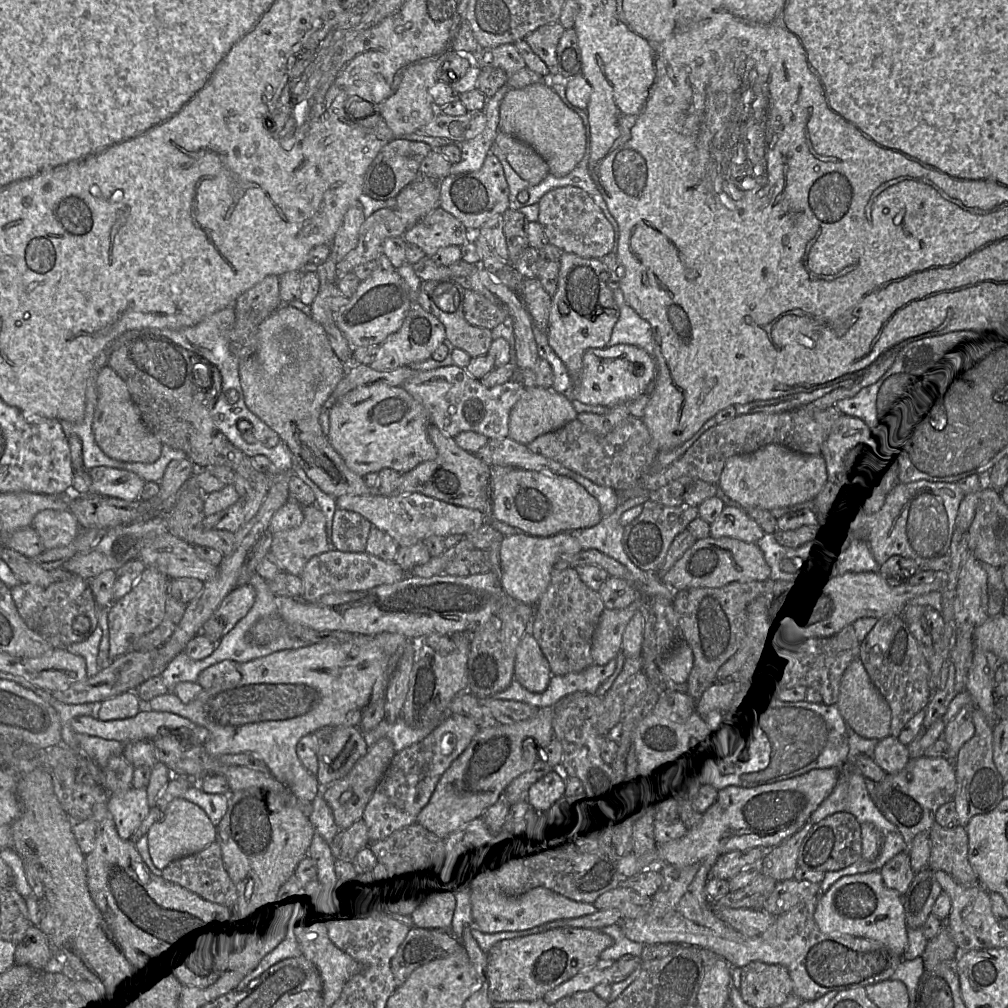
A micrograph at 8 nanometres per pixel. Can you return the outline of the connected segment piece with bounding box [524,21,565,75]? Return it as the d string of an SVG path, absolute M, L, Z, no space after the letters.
M557 21L540 26L524 38L553 75L559 74L556 48L564 31Z

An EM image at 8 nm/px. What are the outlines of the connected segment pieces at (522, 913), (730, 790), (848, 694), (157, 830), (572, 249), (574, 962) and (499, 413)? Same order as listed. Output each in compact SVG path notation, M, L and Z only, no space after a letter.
M537 887L520 896L477 892L474 900L473 924L484 933L527 930L559 919L578 918L598 909L592 903L577 902L544 887Z
M822 768L756 787L726 786L720 789L716 801L703 813L699 823L683 837L665 844L657 843L660 864L686 867L710 855L721 856L737 850L775 847L808 821L812 812L834 790L839 775L836 768Z
M859 657L848 665L842 675L837 705L847 725L858 735L879 741L890 736L891 709Z
M184 799L173 800L163 817L147 832L151 860L158 870L163 870L172 861L195 854L216 841L216 827L206 813L197 805Z
M575 186L552 189L541 197L538 205L538 223L550 244L563 252L587 259L602 259L613 252L613 227L593 198L583 189Z
M562 927L525 937L506 939L493 945L487 955L488 997L494 1002L535 1001L569 980L580 970L593 966L613 938L599 930Z
M455 364L428 371L415 371L401 387L425 407L431 424L444 435L454 438L461 432L472 431L488 439L503 439L509 436L510 412L525 389L516 379L502 385L486 387L465 368Z

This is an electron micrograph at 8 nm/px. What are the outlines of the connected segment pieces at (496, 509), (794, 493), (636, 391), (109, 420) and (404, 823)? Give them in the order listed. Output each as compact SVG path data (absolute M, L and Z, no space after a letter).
M511 469L490 491L492 518L534 537L550 537L597 525L602 514L596 498L566 476Z
M768 444L755 452L730 457L722 470L718 486L744 510L762 508L770 511L814 499L829 479L822 455L803 454L783 445Z
M630 344L591 348L583 355L580 374L573 380L570 390L572 400L594 406L611 407L628 403L649 392L657 373L656 362L645 350Z
M105 366L97 375L96 391L98 399L92 431L95 442L103 453L120 462L146 464L156 462L160 458L163 444L142 421L140 411L133 402L126 383L113 369Z
M450 714L423 740L395 753L363 813L368 844L415 823L441 775L469 745L478 728L470 718Z

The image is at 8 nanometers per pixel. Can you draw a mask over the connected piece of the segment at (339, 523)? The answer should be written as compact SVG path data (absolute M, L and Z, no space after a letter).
M337 509L332 522L332 544L341 552L365 550L371 523L357 512Z

